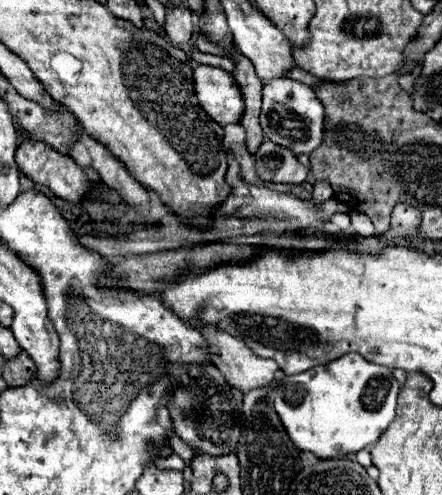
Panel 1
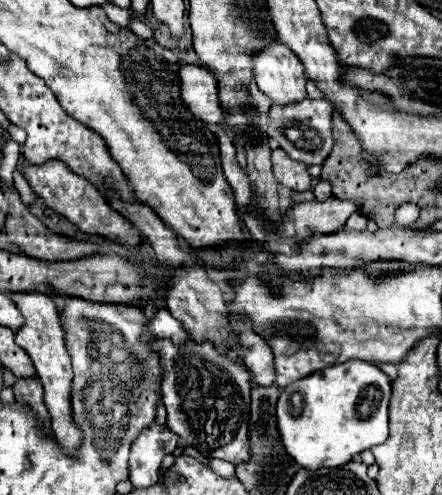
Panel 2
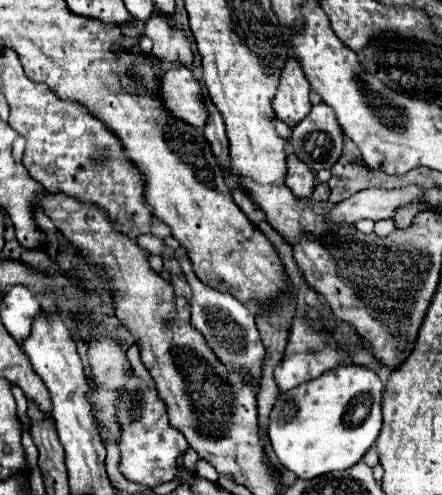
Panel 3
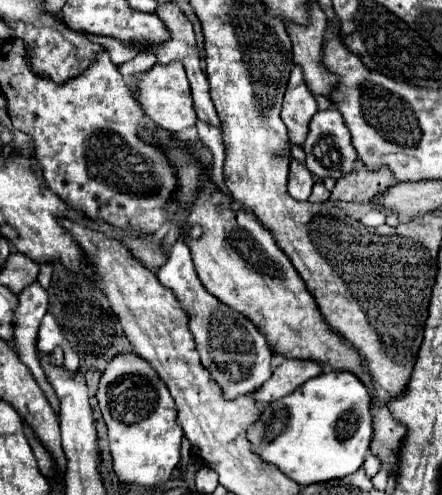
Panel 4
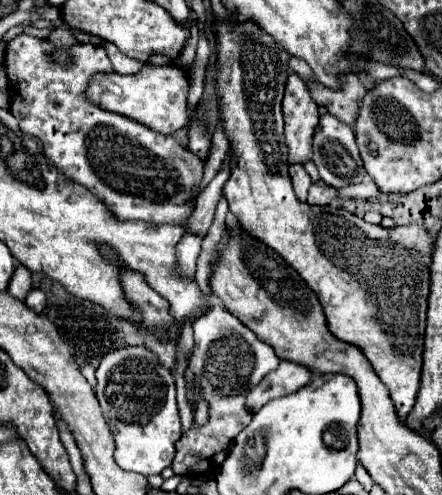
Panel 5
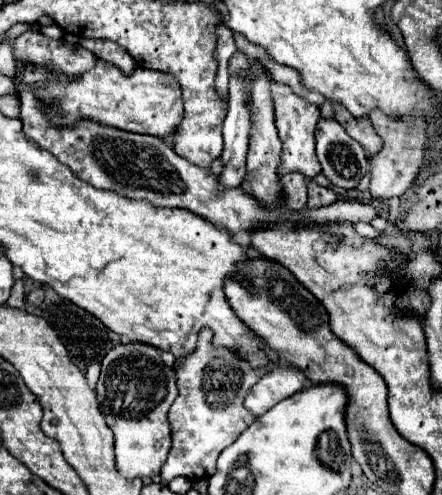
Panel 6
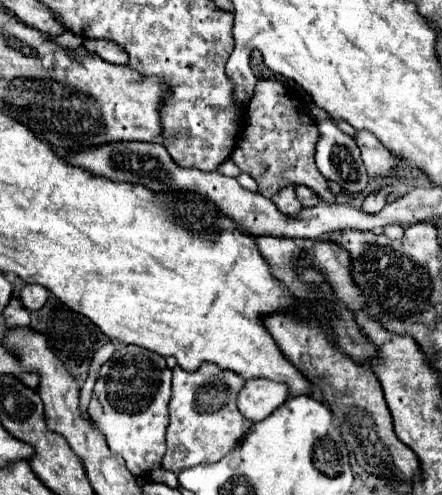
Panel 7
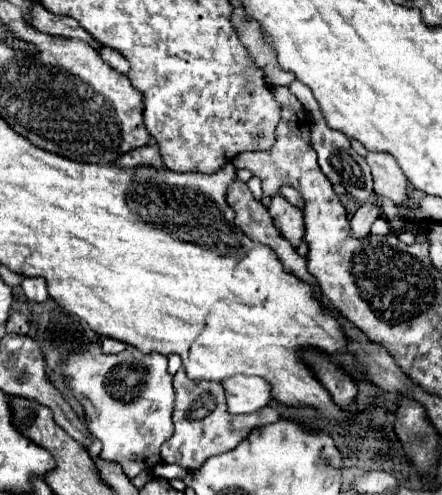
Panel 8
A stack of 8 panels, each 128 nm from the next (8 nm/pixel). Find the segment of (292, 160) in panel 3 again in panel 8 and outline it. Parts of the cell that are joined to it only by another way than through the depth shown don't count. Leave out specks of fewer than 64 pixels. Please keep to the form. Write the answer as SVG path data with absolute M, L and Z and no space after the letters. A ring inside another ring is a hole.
M274 196L272 202L270 202L268 212L270 212L278 232L288 242L292 242L294 248L298 248L302 238L304 238L304 220L302 220L304 216L302 216L302 210L292 206L292 204L288 204L288 200L284 200L282 196Z

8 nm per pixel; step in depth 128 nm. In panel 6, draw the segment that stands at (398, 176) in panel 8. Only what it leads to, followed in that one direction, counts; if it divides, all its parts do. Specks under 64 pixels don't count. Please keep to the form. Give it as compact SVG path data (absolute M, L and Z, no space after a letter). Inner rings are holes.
M334 104L336 108L336 120L344 126L344 130L364 148L366 156L372 158L374 154L380 152L382 148L382 138L376 134L374 126L370 124L370 120L356 120L350 112L346 112L344 106Z

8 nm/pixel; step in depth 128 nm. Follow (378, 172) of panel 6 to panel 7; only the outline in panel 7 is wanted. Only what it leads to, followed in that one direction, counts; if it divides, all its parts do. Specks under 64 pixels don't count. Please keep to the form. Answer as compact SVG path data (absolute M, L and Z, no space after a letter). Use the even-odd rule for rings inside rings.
M372 192L366 196L364 204L362 204L362 212L364 214L376 214L384 208L386 204L386 198L388 198L388 192Z

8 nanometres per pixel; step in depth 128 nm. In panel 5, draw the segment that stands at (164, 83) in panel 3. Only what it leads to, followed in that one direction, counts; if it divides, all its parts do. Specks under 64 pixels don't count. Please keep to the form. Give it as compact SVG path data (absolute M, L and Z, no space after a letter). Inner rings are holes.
M144 64L142 70L132 76L120 76L116 72L96 74L88 82L86 98L108 112L140 122L158 134L174 134L176 130L188 124L188 104L186 104L188 88L190 82L186 80L186 74L178 66Z

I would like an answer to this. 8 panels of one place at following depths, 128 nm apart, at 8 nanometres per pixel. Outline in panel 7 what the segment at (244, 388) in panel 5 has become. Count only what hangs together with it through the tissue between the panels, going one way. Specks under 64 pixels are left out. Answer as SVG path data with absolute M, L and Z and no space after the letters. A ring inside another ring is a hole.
M204 364L196 372L184 372L174 368L172 398L170 398L170 426L166 434L166 454L162 466L170 472L180 472L198 464L210 464L226 456L252 426L252 420L244 418L236 408L236 392L244 380L234 372L224 372L214 364Z

